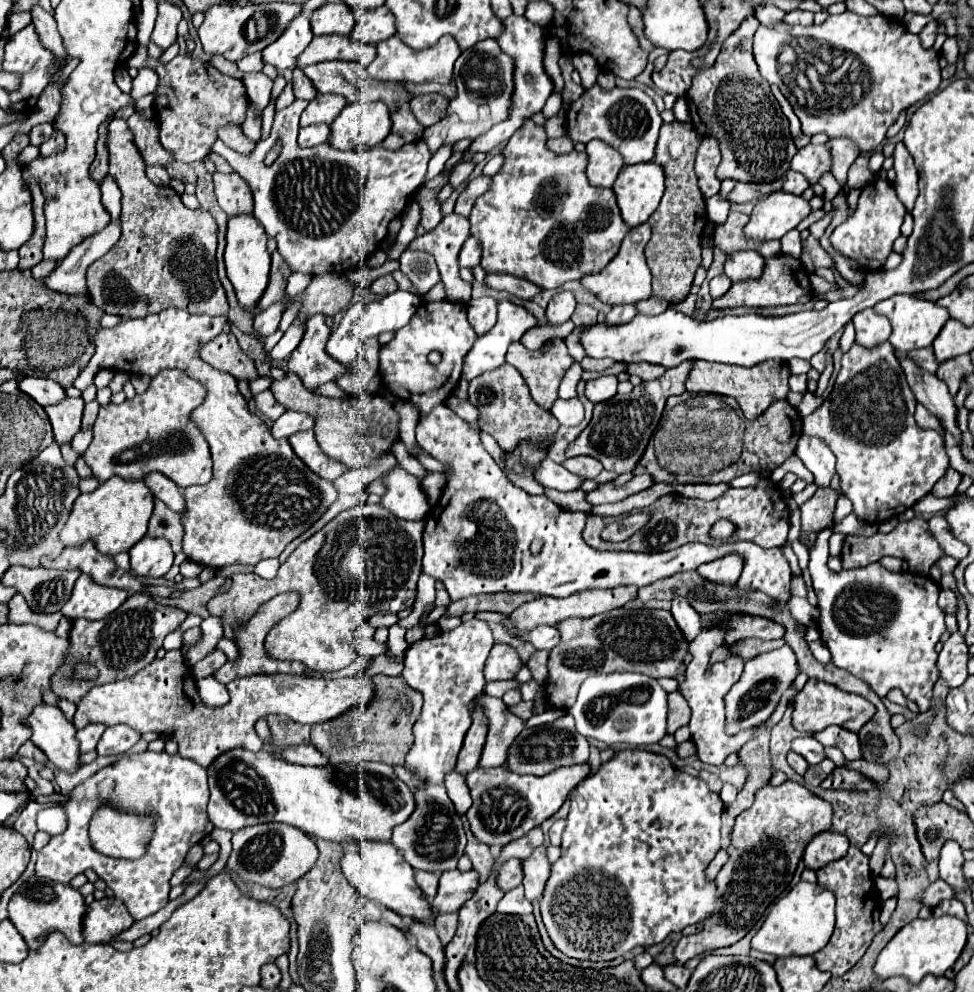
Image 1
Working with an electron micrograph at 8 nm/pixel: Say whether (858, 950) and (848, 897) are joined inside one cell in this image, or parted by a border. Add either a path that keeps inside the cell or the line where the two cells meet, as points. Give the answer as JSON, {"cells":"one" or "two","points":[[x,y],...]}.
{"cells":"one","points":[[860,922]]}

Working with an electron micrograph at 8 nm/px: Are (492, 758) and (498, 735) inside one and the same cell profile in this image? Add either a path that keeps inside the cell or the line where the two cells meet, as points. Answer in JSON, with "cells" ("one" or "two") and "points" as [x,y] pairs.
{"cells":"one","points":[[492,747]]}

